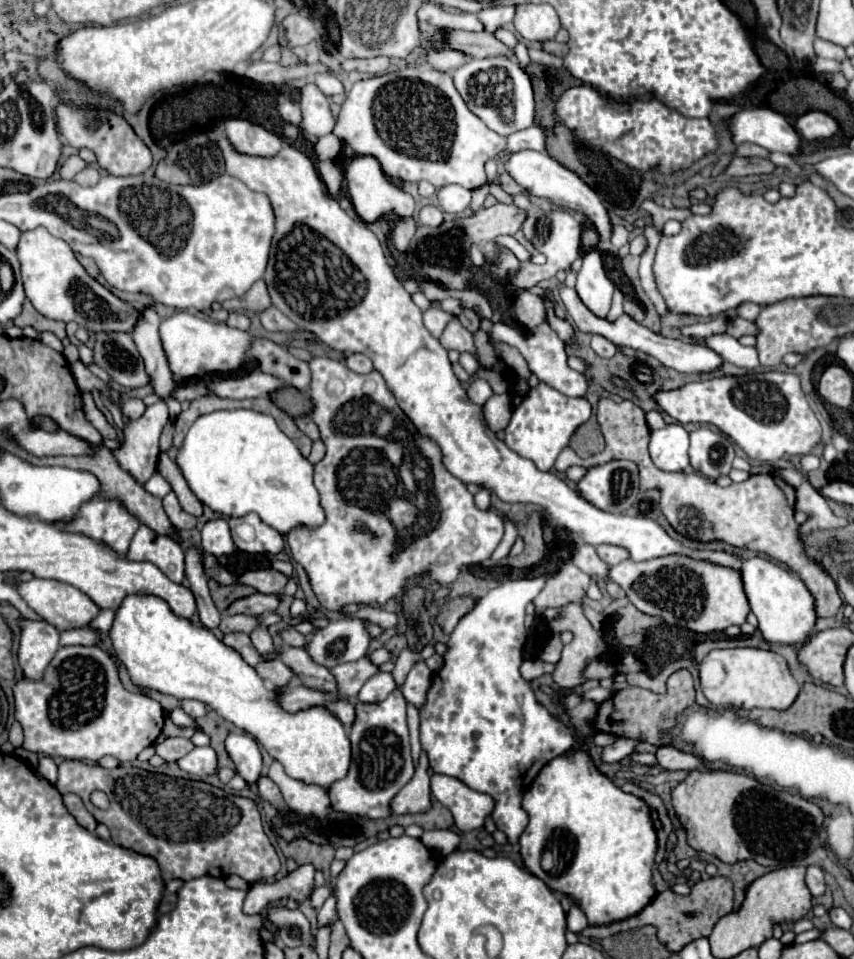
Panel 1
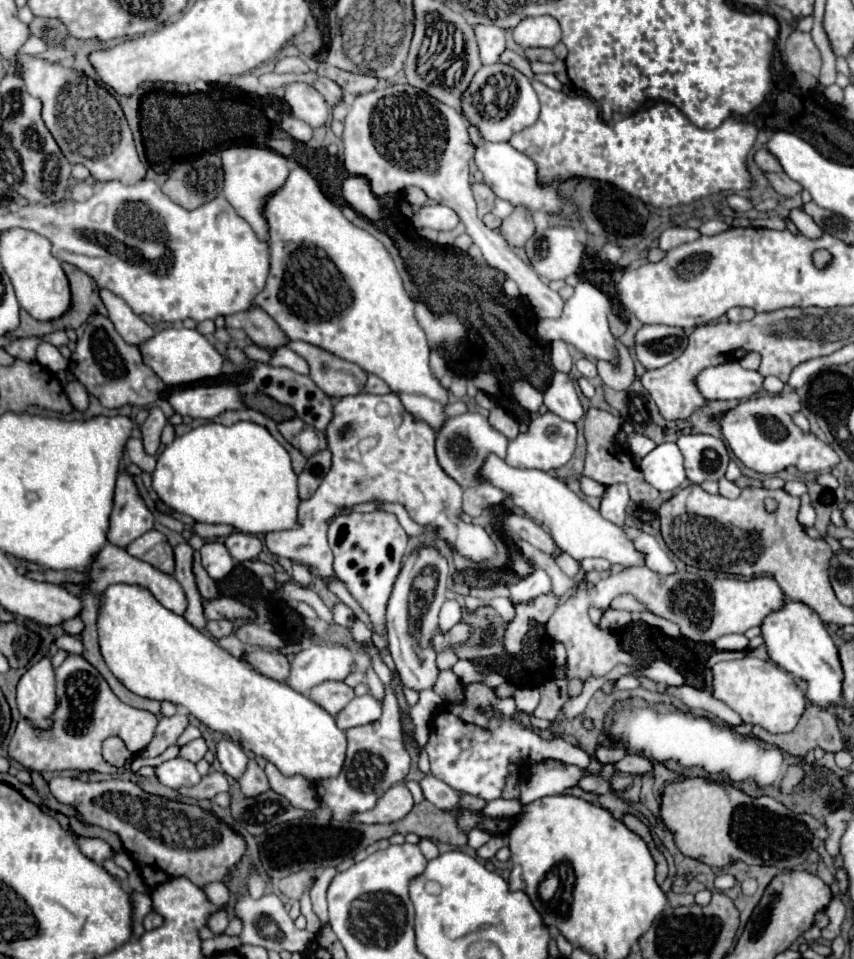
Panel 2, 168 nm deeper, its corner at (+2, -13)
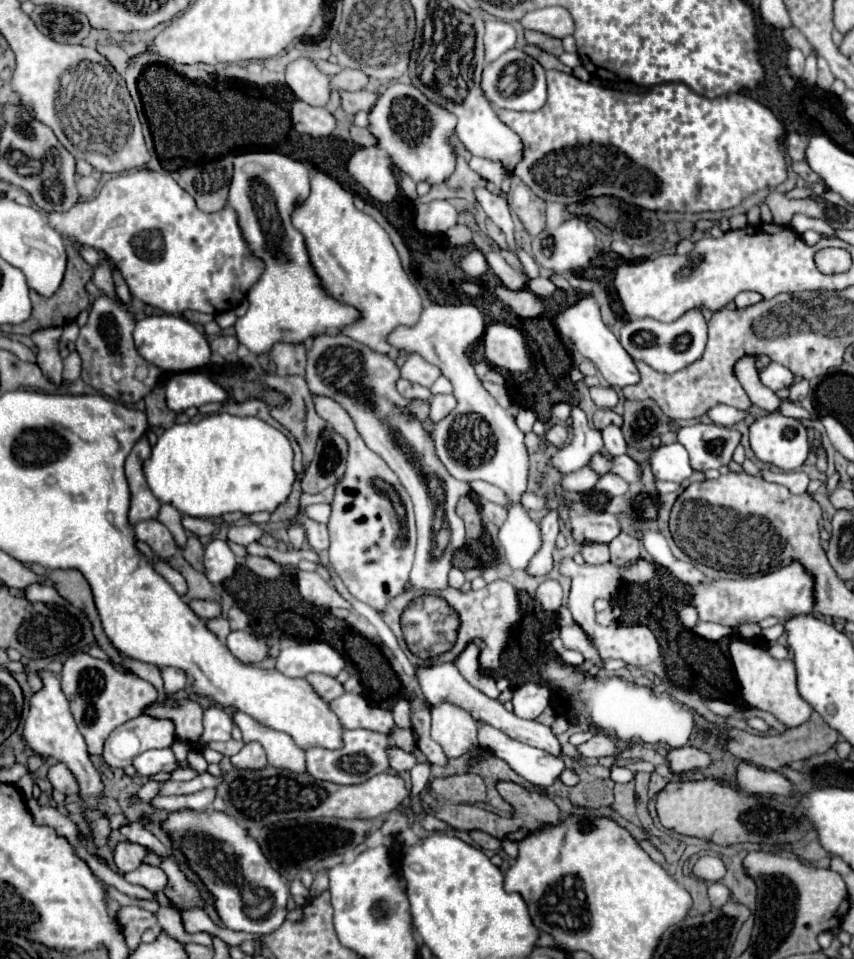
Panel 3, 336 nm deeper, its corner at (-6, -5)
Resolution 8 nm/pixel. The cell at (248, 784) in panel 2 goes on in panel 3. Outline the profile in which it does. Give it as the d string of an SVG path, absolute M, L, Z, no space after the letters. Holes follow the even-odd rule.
M246 742L244 748L236 756L232 756L232 764L236 768L264 768L268 760L260 742Z

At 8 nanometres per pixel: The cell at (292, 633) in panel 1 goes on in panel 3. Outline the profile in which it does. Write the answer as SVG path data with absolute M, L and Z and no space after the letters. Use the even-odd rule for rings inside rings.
M232 606L228 612L226 612L226 618L228 618L228 622L230 622L230 628L232 630L244 630L244 628L248 628L248 616L238 608L238 606Z

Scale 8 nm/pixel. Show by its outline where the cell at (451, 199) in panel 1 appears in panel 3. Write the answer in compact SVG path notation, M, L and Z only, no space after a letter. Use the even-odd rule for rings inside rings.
M432 200L416 206L416 226L420 232L444 234L458 222L458 212L448 200Z

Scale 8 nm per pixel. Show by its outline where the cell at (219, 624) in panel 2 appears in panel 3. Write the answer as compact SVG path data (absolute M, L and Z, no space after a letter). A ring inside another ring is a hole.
M190 600L188 606L202 618L216 618L220 616L220 604L214 600Z

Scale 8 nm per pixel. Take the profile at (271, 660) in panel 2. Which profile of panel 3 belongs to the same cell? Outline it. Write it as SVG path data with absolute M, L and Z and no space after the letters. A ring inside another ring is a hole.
M232 630L226 636L224 644L232 652L232 656L242 664L266 660L268 646L264 642L260 642L250 630Z

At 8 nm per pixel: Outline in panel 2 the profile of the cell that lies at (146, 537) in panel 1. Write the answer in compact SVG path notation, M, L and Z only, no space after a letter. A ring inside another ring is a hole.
M150 530L150 532L142 534L140 538L136 538L126 550L132 556L136 556L138 560L152 564L160 572L174 574L174 550L162 532Z

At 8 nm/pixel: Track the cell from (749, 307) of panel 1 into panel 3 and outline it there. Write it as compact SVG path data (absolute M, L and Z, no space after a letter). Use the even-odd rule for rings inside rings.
M740 292L740 294L734 298L734 302L736 302L738 308L752 306L752 304L756 304L756 302L760 302L760 300L762 300L762 296L760 296L758 292Z

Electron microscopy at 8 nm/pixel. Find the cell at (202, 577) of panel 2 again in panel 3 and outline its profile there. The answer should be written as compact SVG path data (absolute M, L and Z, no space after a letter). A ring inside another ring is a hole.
M190 536L190 540L186 542L186 546L184 546L184 550L182 550L182 556L192 564L192 568L196 568L196 570L204 570L202 568L202 556L204 556L204 548L202 548L202 544L200 544L200 540L196 538L196 536Z

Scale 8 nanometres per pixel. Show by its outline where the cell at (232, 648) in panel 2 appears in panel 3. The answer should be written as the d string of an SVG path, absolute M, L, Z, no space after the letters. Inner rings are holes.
M216 616L216 618L210 618L210 620L204 620L204 624L206 624L206 628L208 628L210 632L214 632L216 638L222 640L222 642L224 642L224 636L228 636L228 632L230 632L228 620L226 620L224 616Z

